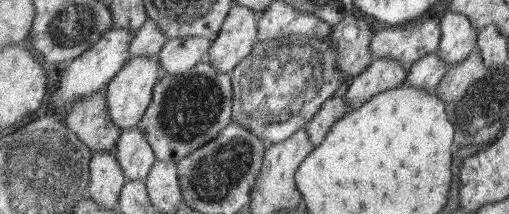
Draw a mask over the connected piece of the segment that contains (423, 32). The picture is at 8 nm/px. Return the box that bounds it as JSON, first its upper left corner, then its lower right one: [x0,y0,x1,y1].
[371,18,442,68]

